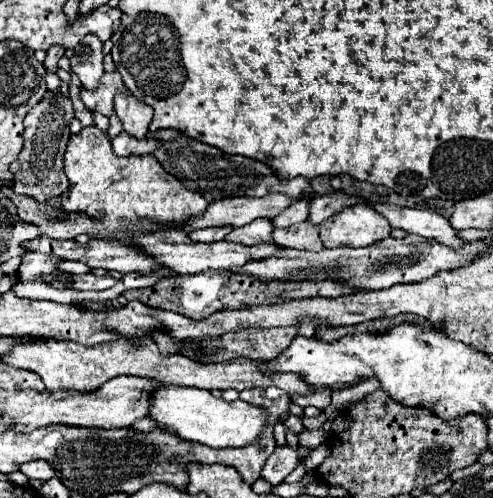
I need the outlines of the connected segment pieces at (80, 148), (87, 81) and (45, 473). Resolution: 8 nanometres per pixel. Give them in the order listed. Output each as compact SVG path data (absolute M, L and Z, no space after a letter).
M98 126L82 128L80 134L70 136L64 154L64 172L70 180L70 196L62 200L66 212L80 212L94 220L104 220L112 226L118 220L138 222L152 220L158 226L182 226L194 216L202 216L208 208L202 194L186 190L174 176L170 176L152 154L118 158L112 152L110 138Z
M88 34L82 44L78 44L76 48L76 56L72 56L72 70L78 74L82 86L86 90L96 90L98 88L98 82L104 74L104 68L102 68L102 42L94 36L94 34Z
M32 460L32 462L26 462L20 466L20 472L24 476L28 476L30 480L40 480L40 482L46 482L54 476L54 470L50 468L50 464L46 460Z

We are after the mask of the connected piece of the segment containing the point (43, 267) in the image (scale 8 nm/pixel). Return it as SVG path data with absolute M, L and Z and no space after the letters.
M28 252L28 254L24 256L24 262L22 262L20 270L18 270L18 276L20 276L22 280L42 280L44 274L52 274L54 278L58 278L58 280L54 280L54 284L52 284L54 288L68 288L68 286L70 286L70 282L68 282L70 274L58 272L58 270L56 270L58 262L60 262L60 260L54 260L52 256L42 256L42 254L38 256L38 252Z

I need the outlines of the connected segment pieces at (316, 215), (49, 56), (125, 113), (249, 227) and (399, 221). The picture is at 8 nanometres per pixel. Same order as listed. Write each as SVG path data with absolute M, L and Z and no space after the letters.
M334 192L334 194L328 194L328 196L314 196L310 200L310 216L308 216L308 220L312 224L320 224L322 220L330 218L332 214L340 212L342 208L352 206L352 204L360 204L360 202L364 202L364 200L356 198L356 196L348 196L344 192Z
M54 46L54 48L50 48L48 52L46 52L46 66L52 70L52 72L56 72L56 68L58 68L58 60L64 56L64 48L60 48L60 46Z
M120 92L114 96L114 112L130 136L148 138L148 126L152 120L152 108L148 104L136 100L130 92Z
M254 220L242 228L234 228L226 240L244 244L244 246L258 246L258 244L274 244L272 240L272 222L270 220Z
M376 204L376 212L380 212L392 224L392 228L402 228L410 234L420 234L424 238L446 244L452 250L460 250L466 244L450 226L450 222L436 212L418 208L400 208L392 204Z

